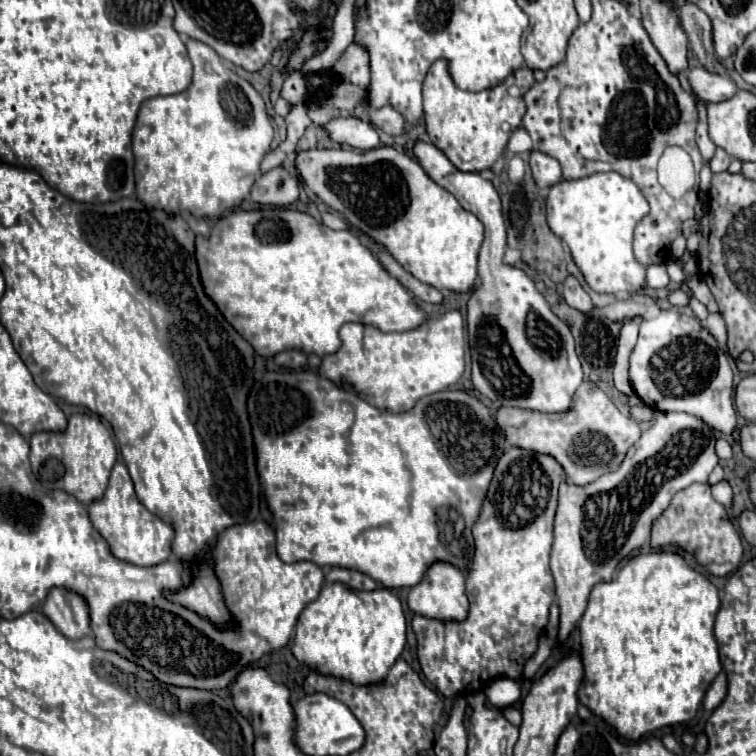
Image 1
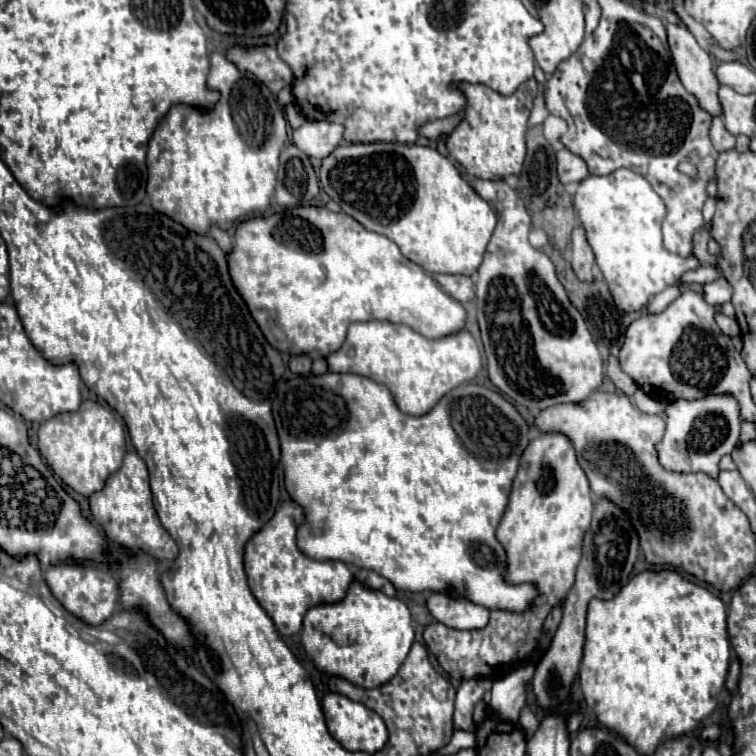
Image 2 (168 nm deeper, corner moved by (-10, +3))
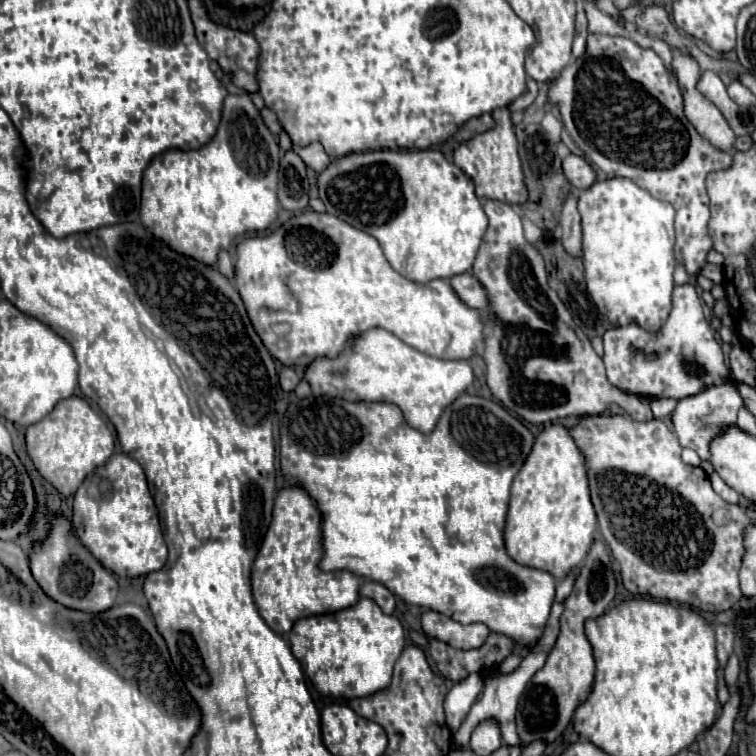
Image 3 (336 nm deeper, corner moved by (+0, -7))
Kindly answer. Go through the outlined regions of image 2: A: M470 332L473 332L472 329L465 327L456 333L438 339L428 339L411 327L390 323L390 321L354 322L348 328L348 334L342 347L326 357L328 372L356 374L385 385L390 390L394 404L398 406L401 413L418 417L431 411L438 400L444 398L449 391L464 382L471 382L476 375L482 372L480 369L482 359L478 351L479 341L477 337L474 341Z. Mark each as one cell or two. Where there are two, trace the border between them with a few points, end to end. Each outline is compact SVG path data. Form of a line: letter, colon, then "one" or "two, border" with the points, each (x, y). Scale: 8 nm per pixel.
A: one

